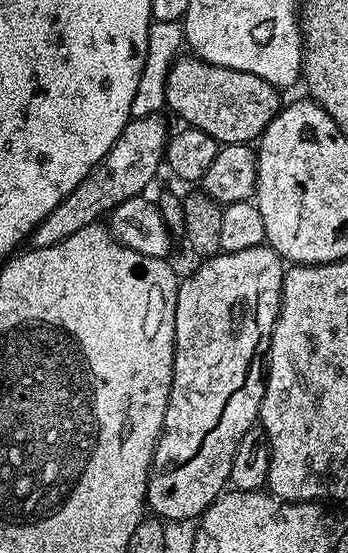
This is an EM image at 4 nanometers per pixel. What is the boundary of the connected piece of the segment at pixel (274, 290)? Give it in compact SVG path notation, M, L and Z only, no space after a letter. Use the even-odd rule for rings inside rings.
M268 245L241 249L239 251L226 251L206 258L193 275L180 280L175 301L175 341L173 342L173 380L171 393L167 401L167 413L163 421L161 435L157 439L157 448L153 454L153 469L149 473L149 493L147 507L156 518L162 521L169 519L196 520L217 500L218 495L226 490L231 473L231 461L235 461L235 449L239 449L239 441L243 441L243 433L251 429L257 422L261 413L261 402L265 392L265 375L263 374L263 349L268 348L269 338L273 332L273 322L281 308L281 290L285 280L286 264L280 255Z

